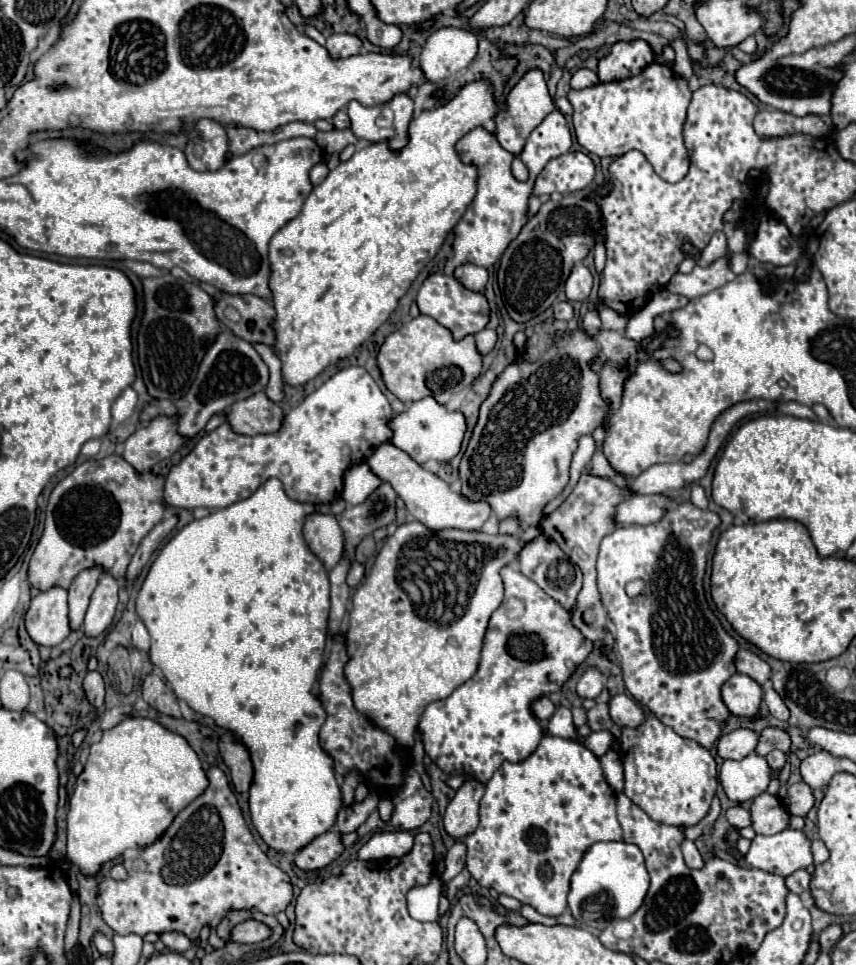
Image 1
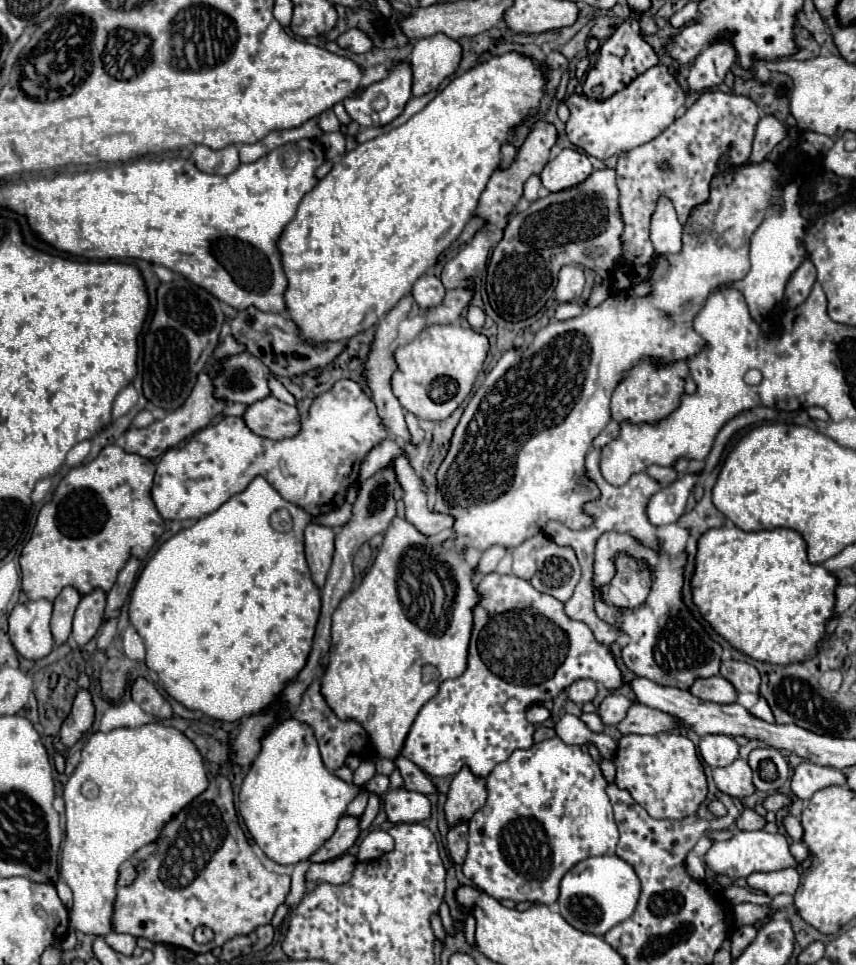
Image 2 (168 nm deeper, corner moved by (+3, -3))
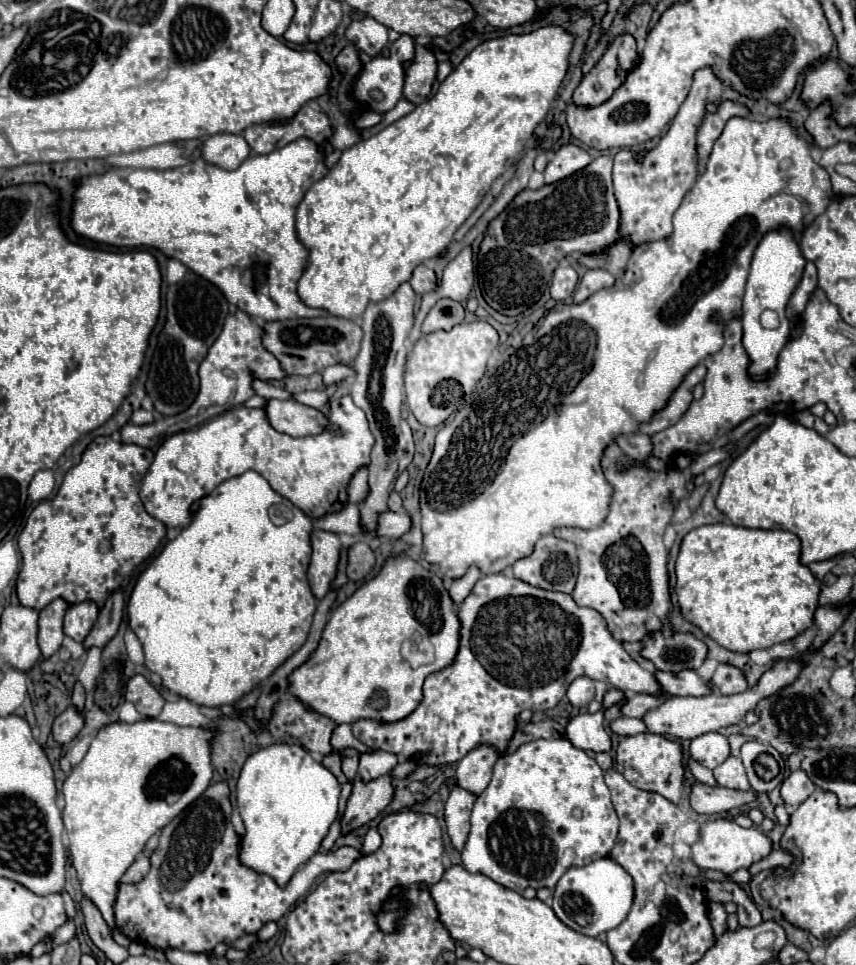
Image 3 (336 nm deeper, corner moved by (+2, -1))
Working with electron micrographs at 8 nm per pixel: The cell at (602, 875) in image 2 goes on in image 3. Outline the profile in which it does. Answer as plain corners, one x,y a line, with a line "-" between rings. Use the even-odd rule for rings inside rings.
600,858
586,866
580,868
574,866
566,870
566,874
554,888
552,910
572,930
586,936
600,936
600,932
616,928
628,916
632,902
634,902
632,876
612,858

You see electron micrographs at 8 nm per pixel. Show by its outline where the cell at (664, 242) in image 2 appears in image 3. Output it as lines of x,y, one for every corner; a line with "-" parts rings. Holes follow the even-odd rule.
712,68
696,70
688,98
680,106
668,134
658,142
658,146
650,148
640,162
634,162
636,152
630,150
620,150
614,156
614,192
622,212
624,240
614,244
614,248
610,248
606,256
580,256
580,264
584,264
586,268
600,266
614,272
614,276
622,276
630,256
630,244
634,246
650,244
656,240
664,240
672,234
672,216
698,178
696,128
702,122
706,102
714,102
720,96
722,96
722,80
712,72

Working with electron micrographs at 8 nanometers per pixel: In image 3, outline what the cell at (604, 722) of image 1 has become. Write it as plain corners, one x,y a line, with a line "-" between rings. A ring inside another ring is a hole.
636,694
620,706
620,712
622,712
622,716
642,718
650,708
656,708
662,700
666,700
666,696
656,698
656,696
648,696
648,694

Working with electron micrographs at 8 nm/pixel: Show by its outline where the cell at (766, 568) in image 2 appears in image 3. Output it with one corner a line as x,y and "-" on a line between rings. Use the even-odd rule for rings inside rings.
706,524
686,534
676,560
676,594
682,616
720,646
748,654
794,640
814,624
822,582
800,564
800,538
788,530
750,530
742,526

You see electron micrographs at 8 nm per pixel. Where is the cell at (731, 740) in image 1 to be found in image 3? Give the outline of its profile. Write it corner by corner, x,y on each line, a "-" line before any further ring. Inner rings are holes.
720,732
702,734
702,736
692,740
692,744
690,744
690,756
698,764
714,770
718,764
722,764
730,756
728,738
722,736

